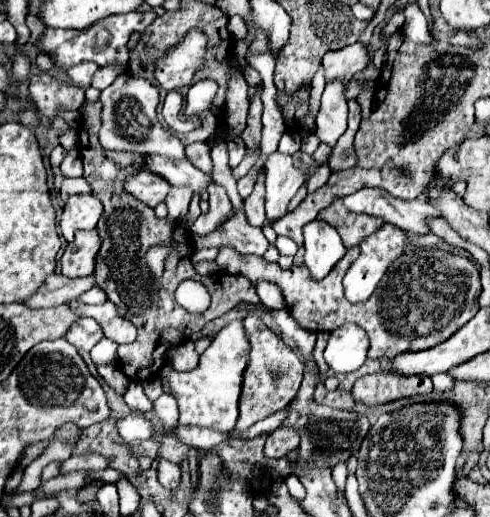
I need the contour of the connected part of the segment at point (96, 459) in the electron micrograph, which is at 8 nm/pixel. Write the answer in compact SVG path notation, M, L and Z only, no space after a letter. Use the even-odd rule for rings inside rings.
M84 452L80 456L72 456L66 462L62 462L62 474L72 472L72 470L106 470L108 458L96 452Z

